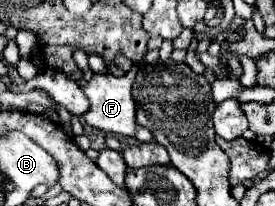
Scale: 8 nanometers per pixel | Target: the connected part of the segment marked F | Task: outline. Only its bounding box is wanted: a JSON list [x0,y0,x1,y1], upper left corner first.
[84,68,140,136]

